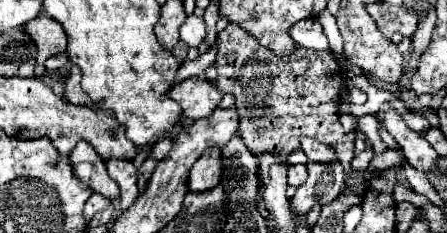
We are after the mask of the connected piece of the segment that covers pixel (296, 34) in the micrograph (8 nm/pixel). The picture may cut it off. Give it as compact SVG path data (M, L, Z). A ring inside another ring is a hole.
M306 19L306 21L300 21L292 27L292 39L298 41L300 47L306 47L306 49L314 49L314 51L328 51L332 53L336 59L338 59L338 53L334 53L328 45L328 39L318 23L318 19Z

